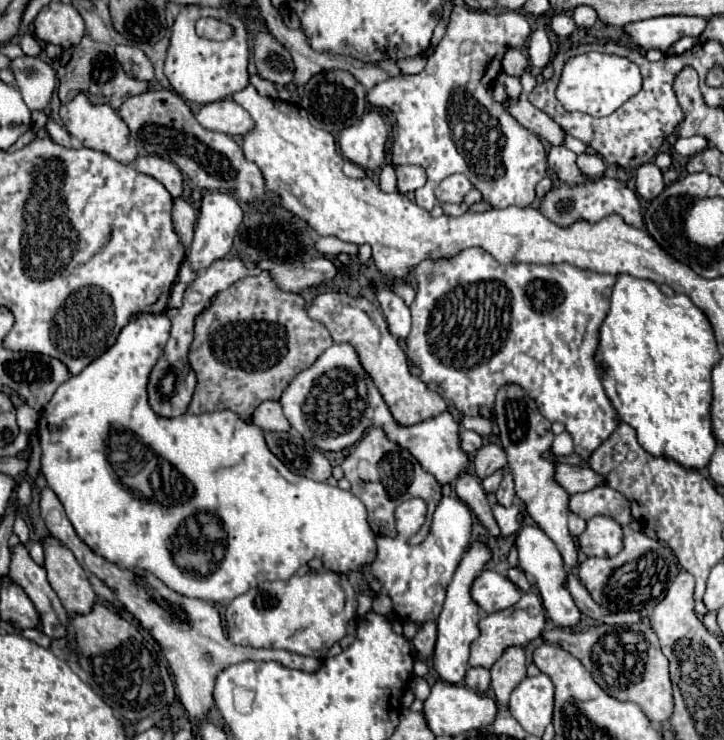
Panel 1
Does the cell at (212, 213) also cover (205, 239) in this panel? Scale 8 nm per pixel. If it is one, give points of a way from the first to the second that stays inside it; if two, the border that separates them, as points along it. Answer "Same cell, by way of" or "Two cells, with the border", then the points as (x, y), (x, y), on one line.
Same cell, by way of (207, 226)

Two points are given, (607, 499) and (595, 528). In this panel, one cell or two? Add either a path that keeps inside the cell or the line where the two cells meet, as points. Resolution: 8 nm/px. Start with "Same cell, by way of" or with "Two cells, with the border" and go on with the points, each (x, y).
Two cells, with the border (586, 521), (598, 515), (611, 517), (614, 521), (620, 523), (624, 531)

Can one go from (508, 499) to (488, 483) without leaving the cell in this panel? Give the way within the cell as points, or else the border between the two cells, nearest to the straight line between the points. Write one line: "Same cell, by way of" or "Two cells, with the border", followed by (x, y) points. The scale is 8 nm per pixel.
Two cells, with the border (493, 495), (498, 490), (498, 487), (502, 482), (503, 476), (507, 475), (509, 472)

